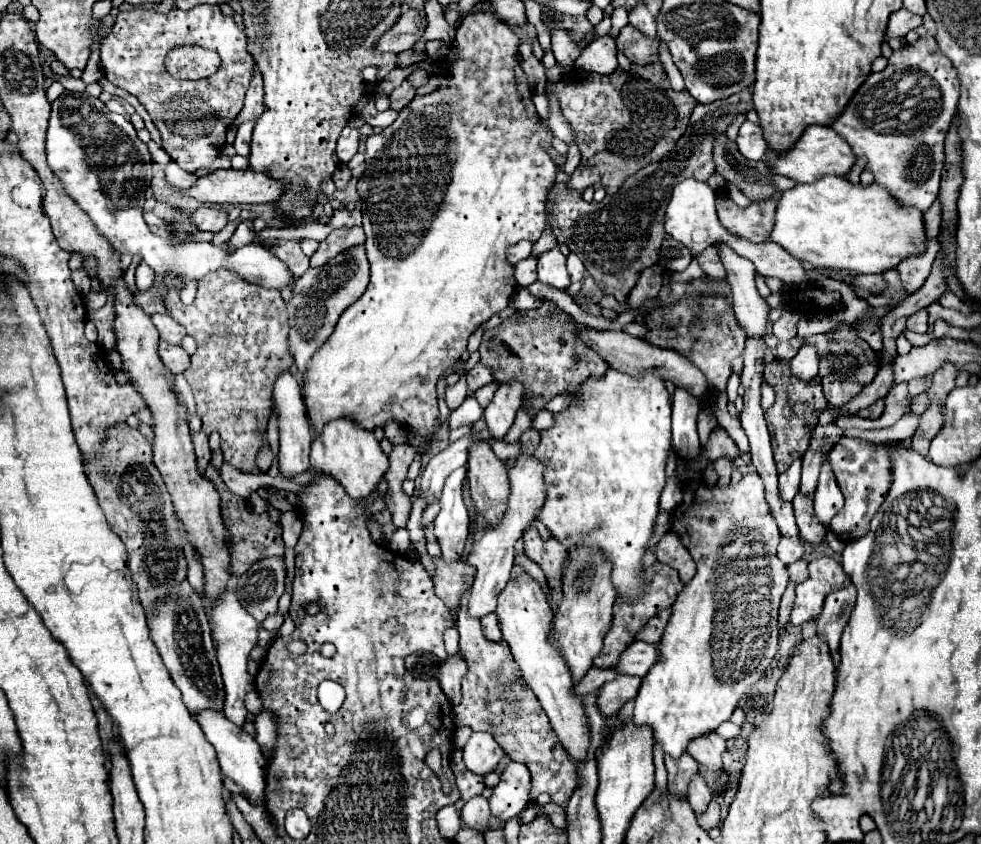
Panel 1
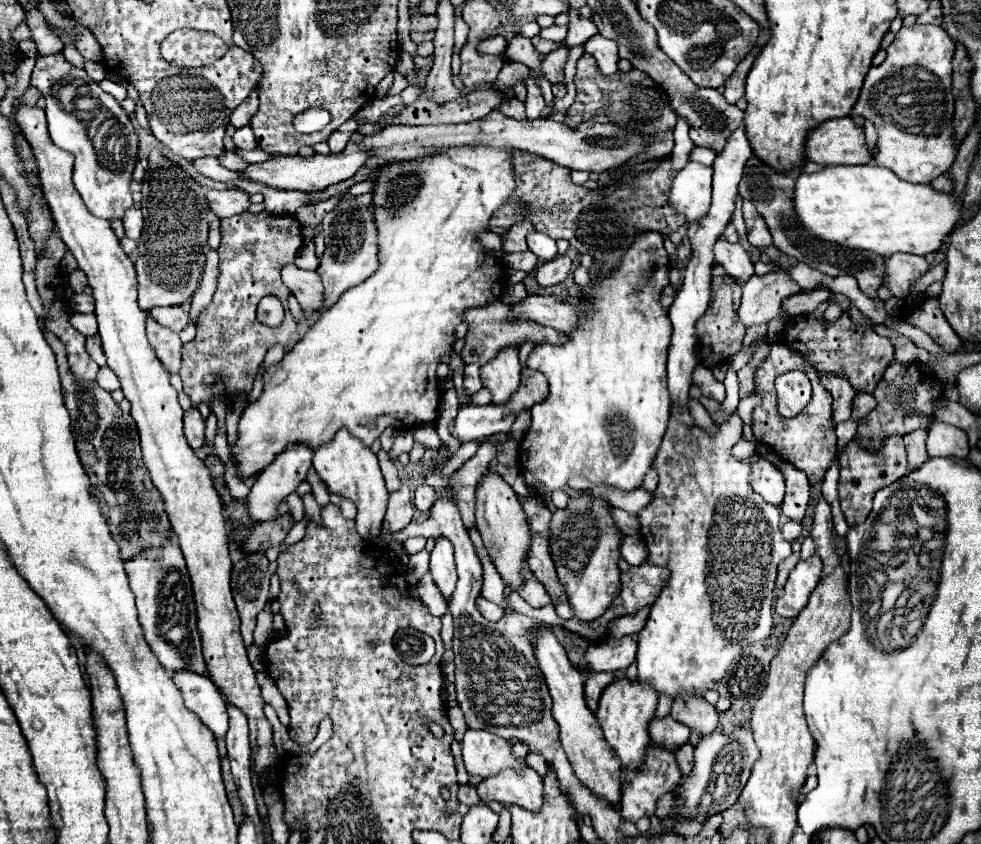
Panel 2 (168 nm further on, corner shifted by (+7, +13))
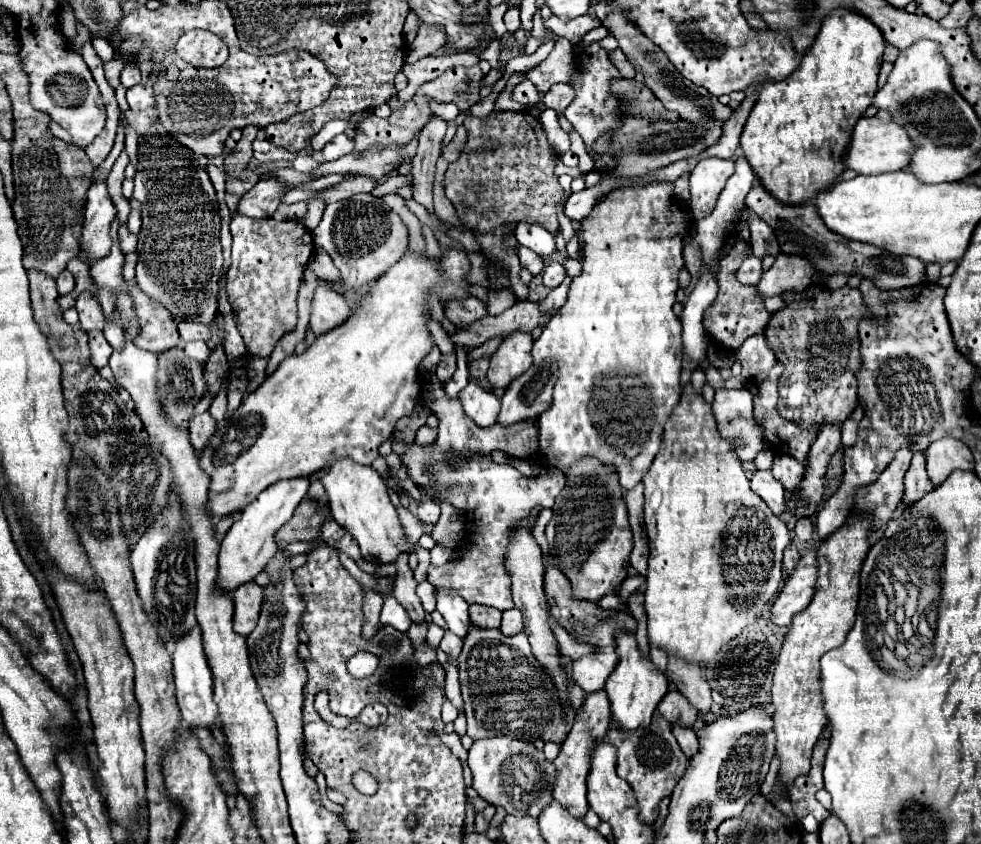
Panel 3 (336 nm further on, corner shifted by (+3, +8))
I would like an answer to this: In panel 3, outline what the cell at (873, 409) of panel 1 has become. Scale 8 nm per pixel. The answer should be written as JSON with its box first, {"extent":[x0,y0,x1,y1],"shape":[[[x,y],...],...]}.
{"extent":[842,405,864,447],"shape":[[[858,405],[858,407],[854,409],[854,413],[842,423],[842,445],[844,445],[844,447],[854,445],[854,441],[858,439],[858,425],[860,425],[862,417],[864,417],[862,405]]]}

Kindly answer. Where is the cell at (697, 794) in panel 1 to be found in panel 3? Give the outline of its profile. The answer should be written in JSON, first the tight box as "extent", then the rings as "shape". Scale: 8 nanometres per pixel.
{"extent":[672,727,698,757],"shape":[[[672,727],[672,729],[674,729],[674,737],[676,737],[680,749],[684,751],[684,755],[694,757],[694,753],[698,753],[696,733],[692,729],[682,729],[682,727]]]}

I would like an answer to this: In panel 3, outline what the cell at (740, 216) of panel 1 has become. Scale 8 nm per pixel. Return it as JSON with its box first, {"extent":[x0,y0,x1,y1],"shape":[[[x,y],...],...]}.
{"extent":[746,209,780,259],"shape":[[[746,209],[746,215],[748,215],[752,253],[760,259],[764,259],[766,255],[776,257],[780,253],[780,249],[778,249],[778,241],[774,237],[774,231],[762,219],[758,219],[750,209]]]}

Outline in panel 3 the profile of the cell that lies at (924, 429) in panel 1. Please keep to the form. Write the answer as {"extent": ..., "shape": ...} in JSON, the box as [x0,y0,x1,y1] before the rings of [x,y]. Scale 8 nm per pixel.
{"extent":[902,451,934,505],"shape":[[[918,451],[918,453],[914,453],[912,465],[904,477],[904,499],[902,501],[906,505],[910,505],[932,489],[934,489],[934,483],[930,481],[930,477],[926,473],[926,455],[924,455],[924,451]]]}

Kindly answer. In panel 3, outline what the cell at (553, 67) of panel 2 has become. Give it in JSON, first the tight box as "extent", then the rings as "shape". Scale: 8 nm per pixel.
{"extent":[542,83,574,113],"shape":[[[556,83],[556,85],[552,85],[552,87],[544,93],[544,97],[542,97],[544,105],[556,109],[558,113],[562,113],[562,111],[572,103],[572,99],[574,99],[574,89],[572,89],[570,85],[566,85],[566,83]]]}

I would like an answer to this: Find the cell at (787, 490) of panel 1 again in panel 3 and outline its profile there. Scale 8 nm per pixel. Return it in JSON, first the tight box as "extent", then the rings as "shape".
{"extent":[750,471,786,515],"shape":[[[756,471],[754,477],[750,479],[750,487],[756,495],[760,495],[766,505],[772,509],[774,515],[782,515],[786,509],[786,501],[784,501],[784,485],[780,481],[774,479],[772,471]]]}

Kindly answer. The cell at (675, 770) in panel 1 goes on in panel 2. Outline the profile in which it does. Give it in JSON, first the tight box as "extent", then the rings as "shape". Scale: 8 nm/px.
{"extent":[650,716,690,750],"shape":[[[672,716],[652,718],[650,720],[650,736],[652,736],[652,740],[664,744],[668,750],[676,750],[678,746],[688,742],[690,728],[686,724],[676,722]]]}

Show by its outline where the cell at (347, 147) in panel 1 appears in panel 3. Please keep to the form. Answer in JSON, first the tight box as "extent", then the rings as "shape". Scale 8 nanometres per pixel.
{"extent":[322,133,354,161],"shape":[[[340,133],[340,135],[336,135],[330,143],[324,145],[322,153],[324,153],[324,159],[326,159],[326,161],[334,161],[334,159],[350,153],[352,149],[354,149],[354,141],[352,141],[346,133]]]}

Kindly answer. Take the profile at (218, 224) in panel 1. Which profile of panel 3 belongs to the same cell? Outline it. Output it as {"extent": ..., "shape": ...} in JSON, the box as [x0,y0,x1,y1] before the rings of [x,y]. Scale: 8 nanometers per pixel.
{"extent":[236,179,286,217],"shape":[[[260,179],[252,191],[246,191],[240,197],[236,213],[248,217],[272,217],[272,213],[280,205],[284,185],[286,183],[280,183],[276,179]]]}

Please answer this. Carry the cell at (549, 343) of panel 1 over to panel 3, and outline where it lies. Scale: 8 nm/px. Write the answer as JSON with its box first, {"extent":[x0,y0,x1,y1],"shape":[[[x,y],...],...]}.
{"extent":[446,297,488,327],"shape":[[[466,297],[466,299],[456,299],[456,301],[450,301],[446,307],[446,317],[456,325],[456,327],[468,327],[476,321],[480,321],[482,317],[488,315],[488,307],[486,303],[482,303],[480,299],[476,297]]]}

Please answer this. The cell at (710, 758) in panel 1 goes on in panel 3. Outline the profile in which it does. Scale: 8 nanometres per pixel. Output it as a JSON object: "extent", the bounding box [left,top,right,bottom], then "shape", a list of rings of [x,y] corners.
{"extent":[668,659,712,715],"shape":[[[670,659],[668,679],[672,679],[676,689],[698,709],[698,713],[702,715],[710,713],[710,705],[712,705],[710,685],[706,683],[702,669],[698,665],[684,663],[680,659]]]}

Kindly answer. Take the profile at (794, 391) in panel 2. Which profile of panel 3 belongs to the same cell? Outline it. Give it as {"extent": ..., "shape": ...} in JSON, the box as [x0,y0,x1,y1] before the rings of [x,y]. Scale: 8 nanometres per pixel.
{"extent":[764,285,868,427],"shape":[[[810,285],[802,293],[784,293],[784,299],[788,305],[772,315],[764,331],[778,361],[784,363],[784,373],[778,383],[780,391],[778,411],[784,419],[796,421],[802,427],[822,425],[822,423],[842,423],[846,421],[846,417],[850,417],[850,413],[858,405],[856,375],[862,367],[858,323],[868,315],[868,307],[864,305],[862,293],[858,289],[848,289],[848,287],[828,291],[822,289],[820,285]]]}

